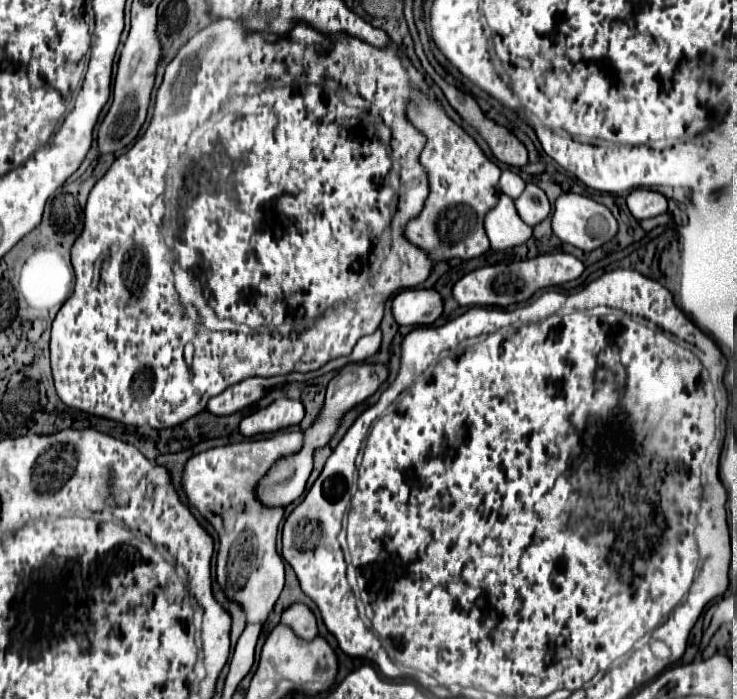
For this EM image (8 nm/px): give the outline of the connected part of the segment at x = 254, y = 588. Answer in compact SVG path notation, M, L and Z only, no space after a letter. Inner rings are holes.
M283 429L267 439L247 439L207 449L193 455L183 469L183 491L189 497L189 503L193 503L219 533L217 583L231 601L243 607L249 623L263 625L267 621L285 583L283 559L275 549L283 509L261 505L253 495L253 487L279 457L297 453L301 445L301 431ZM229 551L233 553L231 563L227 563Z

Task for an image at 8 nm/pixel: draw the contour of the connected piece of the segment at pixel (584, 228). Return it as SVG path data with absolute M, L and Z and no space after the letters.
M563 193L555 201L555 211L551 217L551 229L563 243L569 243L569 245L579 247L583 251L593 251L597 247L601 247L603 243L607 243L609 239L613 239L613 235L617 233L617 221L605 205L593 201L585 195Z

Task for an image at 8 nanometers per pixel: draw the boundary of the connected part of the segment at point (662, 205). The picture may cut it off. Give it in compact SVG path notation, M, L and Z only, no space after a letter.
M635 189L627 195L627 207L631 215L641 221L649 217L657 217L667 211L667 199L651 189Z

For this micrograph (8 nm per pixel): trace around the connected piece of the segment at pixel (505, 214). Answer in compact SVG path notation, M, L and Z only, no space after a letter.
M501 195L499 203L485 215L485 233L491 241L491 249L517 247L531 237L531 231L533 229L521 221L513 199L507 195Z

